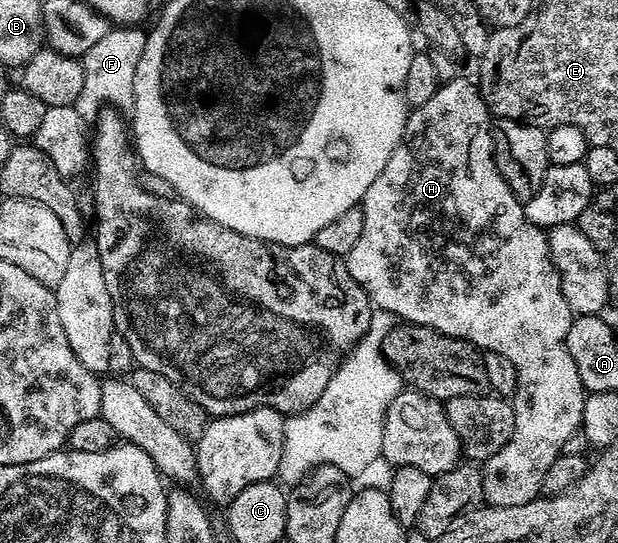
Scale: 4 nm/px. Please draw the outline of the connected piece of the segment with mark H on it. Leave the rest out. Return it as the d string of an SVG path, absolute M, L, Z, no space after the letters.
M455 78L436 90L424 106L413 109L406 117L406 129L402 140L396 146L392 158L380 170L376 182L368 186L360 205L364 214L364 230L356 246L352 246L350 253L344 257L345 271L350 273L350 278L358 284L358 287L366 291L367 301L394 316L399 316L399 321L411 326L434 328L441 336L453 336L462 342L469 342L473 347L483 353L495 352L504 354L512 366L516 366L518 375L518 388L514 391L512 403L514 406L514 429L512 438L492 458L488 458L481 465L482 477L484 478L484 501L492 508L507 508L508 506L524 506L528 502L539 499L542 492L542 483L550 468L559 463L558 455L562 447L573 438L582 427L582 415L584 414L584 402L588 395L586 387L582 384L580 370L576 370L576 362L572 362L572 354L568 354L566 335L576 319L576 313L568 306L568 302L562 293L562 276L558 273L558 265L554 263L552 249L546 241L547 233L537 228L526 216L523 201L518 200L512 194L512 190L500 174L500 170L494 161L494 134L492 131L492 117L488 106L484 102L482 93L477 83L469 84L463 78Z

